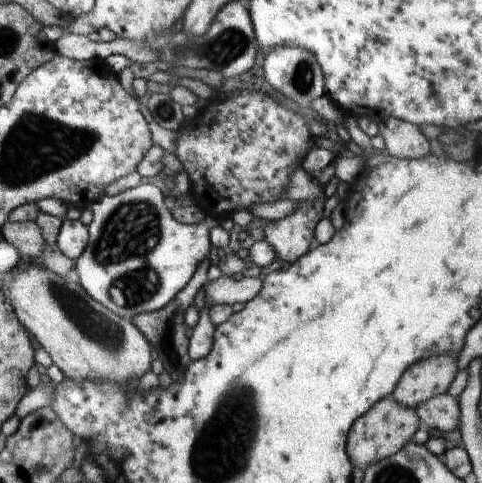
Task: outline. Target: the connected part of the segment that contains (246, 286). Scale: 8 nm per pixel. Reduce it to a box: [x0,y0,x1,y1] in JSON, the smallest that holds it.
[203,275,263,306]

